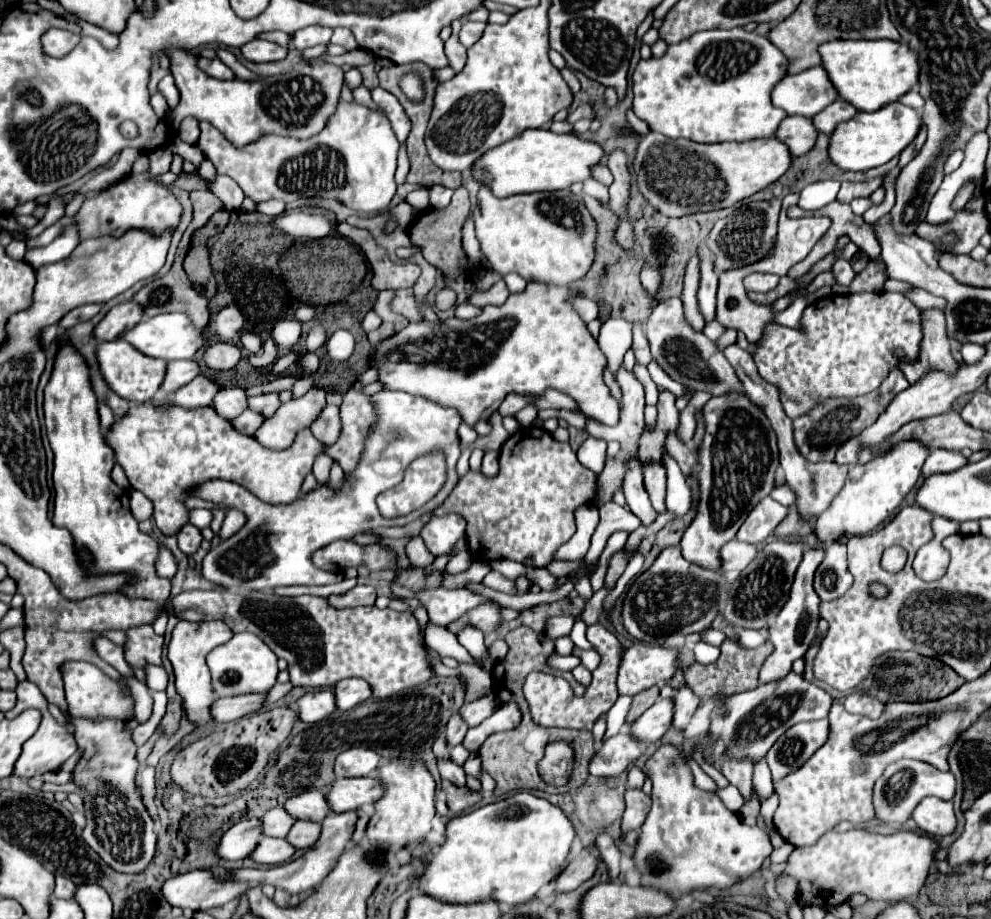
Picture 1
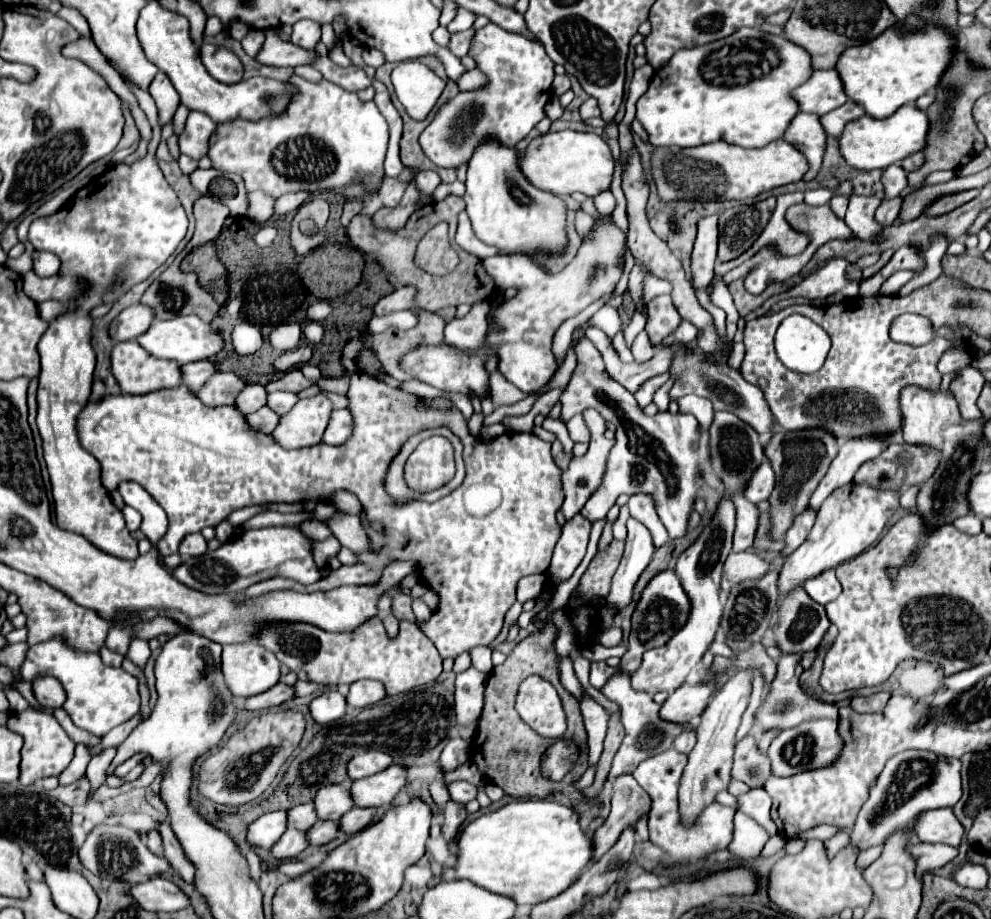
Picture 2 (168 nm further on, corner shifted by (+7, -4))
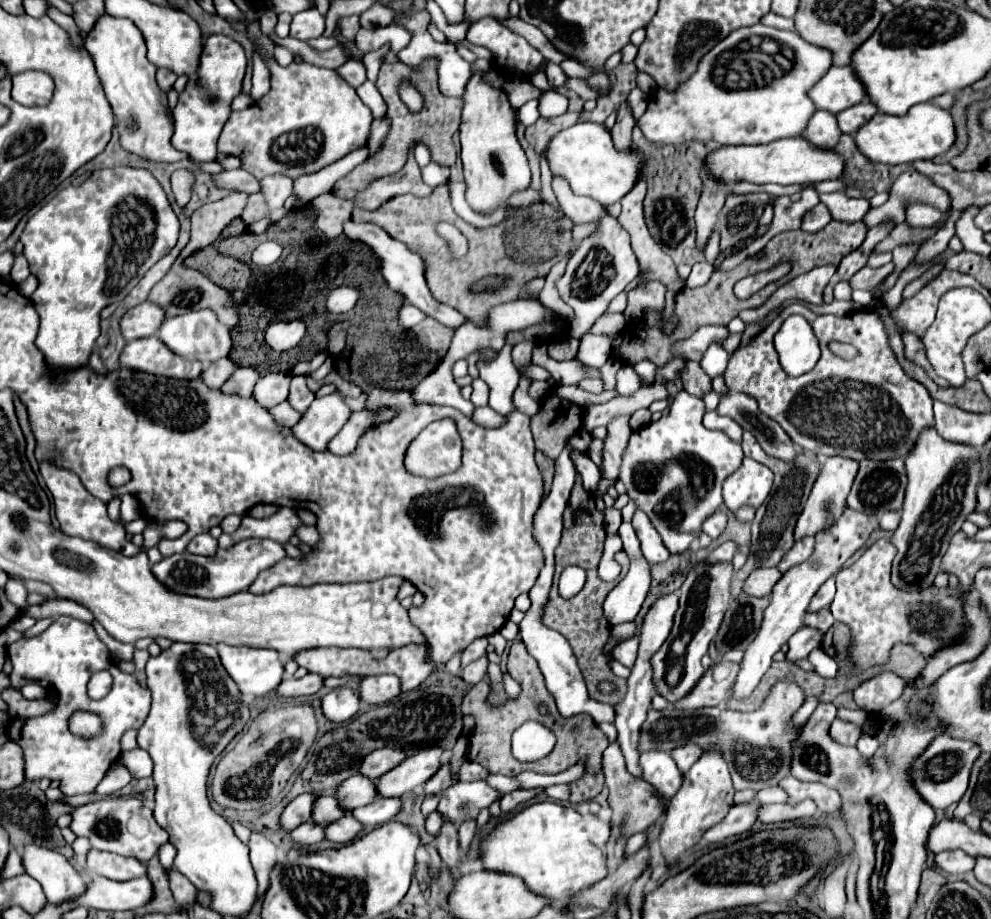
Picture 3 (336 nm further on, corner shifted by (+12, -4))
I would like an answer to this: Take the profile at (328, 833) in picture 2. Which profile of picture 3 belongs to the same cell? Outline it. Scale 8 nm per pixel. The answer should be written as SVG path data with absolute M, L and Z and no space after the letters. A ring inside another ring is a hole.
M345 816L345 818L335 820L333 824L325 826L325 830L327 830L327 840L339 842L339 844L349 844L351 840L355 840L361 834L363 826L357 824L357 820L353 820L353 816Z

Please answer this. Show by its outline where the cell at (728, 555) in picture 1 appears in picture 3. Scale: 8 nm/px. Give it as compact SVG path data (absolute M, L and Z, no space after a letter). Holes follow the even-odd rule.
M757 568L757 572L753 572L753 576L749 576L749 580L745 582L745 594L757 598L769 596L781 576L783 574L777 568Z

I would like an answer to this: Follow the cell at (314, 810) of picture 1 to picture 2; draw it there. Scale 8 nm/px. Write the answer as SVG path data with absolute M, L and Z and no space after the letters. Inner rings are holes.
M322 786L322 788L318 788L318 792L314 796L314 810L316 810L318 820L334 820L336 822L350 808L354 808L354 802L350 800L350 794L346 788Z

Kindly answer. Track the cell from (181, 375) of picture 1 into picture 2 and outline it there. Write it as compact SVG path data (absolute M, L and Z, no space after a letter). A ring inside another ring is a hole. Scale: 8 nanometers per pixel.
M198 360L192 364L184 364L180 372L182 372L182 384L190 392L198 392L198 388L202 388L202 384L216 372L216 368L210 360Z

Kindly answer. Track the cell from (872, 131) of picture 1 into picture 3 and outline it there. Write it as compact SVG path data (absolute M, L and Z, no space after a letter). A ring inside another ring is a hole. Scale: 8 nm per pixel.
M917 104L905 116L877 114L865 128L859 128L853 138L857 140L859 150L873 162L883 164L911 164L917 160L931 160L939 154L945 154L957 140L955 122L949 110L939 108L937 104Z

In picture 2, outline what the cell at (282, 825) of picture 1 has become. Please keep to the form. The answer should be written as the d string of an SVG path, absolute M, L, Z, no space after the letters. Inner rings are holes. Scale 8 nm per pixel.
M300 804L288 810L288 828L298 828L298 830L306 830L310 828L318 818L314 816L314 808L312 804Z

